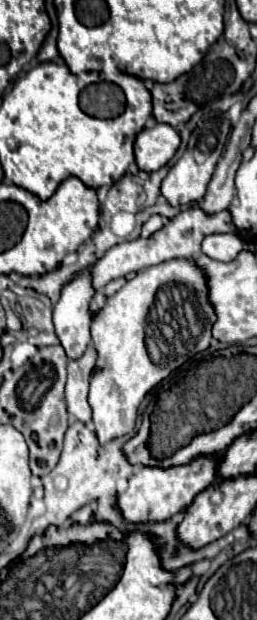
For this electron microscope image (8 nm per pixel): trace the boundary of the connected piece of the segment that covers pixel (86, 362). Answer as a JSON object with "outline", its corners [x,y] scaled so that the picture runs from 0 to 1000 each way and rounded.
{"outline":[[[342,560],[311,579],[265,582],[265,615],[257,615],[257,653],[280,673],[350,685],[358,656],[342,656],[342,618],[358,595],[374,589],[374,560]]]}

